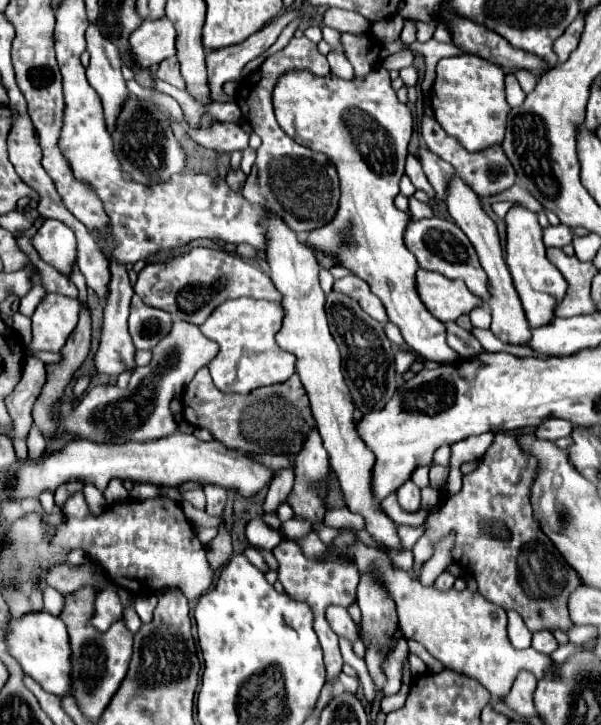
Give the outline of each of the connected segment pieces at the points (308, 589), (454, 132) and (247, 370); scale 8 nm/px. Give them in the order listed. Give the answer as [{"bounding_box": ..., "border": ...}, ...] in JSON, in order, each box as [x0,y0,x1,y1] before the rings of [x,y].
[{"bounding_box":[273,539,359,683],"border":[[[283,539],[275,549],[273,549],[275,559],[279,561],[279,581],[285,587],[285,593],[291,595],[295,601],[303,601],[311,607],[313,613],[313,629],[319,637],[323,655],[325,655],[325,669],[327,669],[327,683],[337,681],[341,675],[343,659],[339,653],[339,643],[335,631],[331,631],[327,619],[325,619],[325,607],[327,605],[341,605],[349,607],[357,601],[357,585],[359,585],[359,573],[351,561],[341,561],[341,559],[329,559],[329,561],[311,561],[301,553],[301,547],[293,541]]]},{"bounding_box":[429,55,511,153],"border":[[[455,55],[437,63],[437,79],[429,97],[435,117],[447,135],[455,137],[467,151],[477,153],[503,143],[507,115],[511,111],[503,91],[505,73],[501,67],[475,55]]]},{"bounding_box":[201,297,295,393],"border":[[[249,297],[229,299],[219,305],[209,319],[201,325],[201,331],[211,341],[219,343],[219,355],[209,363],[213,383],[223,393],[249,393],[261,385],[281,383],[295,373],[295,355],[283,351],[275,343],[275,335],[281,329],[283,307],[281,303],[257,301]]]}]

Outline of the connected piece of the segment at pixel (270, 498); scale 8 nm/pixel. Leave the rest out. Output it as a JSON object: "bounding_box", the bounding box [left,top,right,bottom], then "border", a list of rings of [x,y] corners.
{"bounding_box":[265,469,293,513],"border":[[[291,469],[277,471],[277,477],[269,485],[269,493],[265,497],[265,511],[277,513],[277,507],[287,501],[291,489],[293,489],[293,471]]]}

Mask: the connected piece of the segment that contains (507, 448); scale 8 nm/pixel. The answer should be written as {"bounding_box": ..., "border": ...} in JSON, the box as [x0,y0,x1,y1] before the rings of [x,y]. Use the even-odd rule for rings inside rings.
{"bounding_box":[425,433,581,633],"border":[[[497,433],[491,447],[477,461],[477,469],[463,477],[463,489],[453,497],[443,499],[435,509],[431,509],[431,513],[427,517],[425,535],[433,543],[437,543],[443,535],[455,533],[455,549],[453,549],[455,561],[463,569],[465,567],[469,569],[469,573],[475,577],[475,581],[479,585],[479,593],[503,609],[515,609],[523,617],[523,621],[531,633],[541,631],[541,629],[567,631],[569,627],[573,627],[573,623],[569,619],[569,611],[567,611],[567,599],[581,585],[581,581],[579,581],[577,573],[559,555],[559,551],[553,547],[553,543],[547,539],[547,535],[541,531],[539,523],[535,523],[535,519],[533,519],[529,493],[531,493],[531,483],[535,481],[537,467],[539,467],[539,461],[533,455],[527,455],[519,447],[515,435]],[[489,521],[503,525],[509,531],[509,539],[491,535],[491,531],[487,527]]]}

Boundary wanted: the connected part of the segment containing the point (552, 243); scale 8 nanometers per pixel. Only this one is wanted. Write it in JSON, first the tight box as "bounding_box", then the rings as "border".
{"bounding_box":[543,225,571,247],"border":[[[549,225],[543,229],[543,243],[545,247],[565,247],[571,243],[571,229],[567,225]]]}

